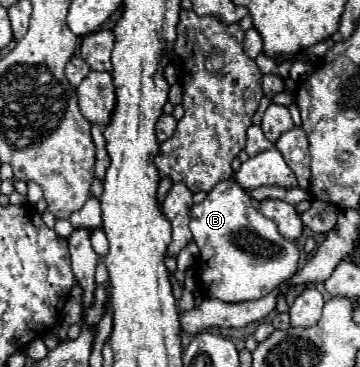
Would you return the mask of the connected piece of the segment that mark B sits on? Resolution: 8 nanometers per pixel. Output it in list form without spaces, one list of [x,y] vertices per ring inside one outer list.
[[[230,178],[216,184],[204,202],[192,206],[190,230],[200,248],[200,282],[206,296],[224,302],[258,300],[296,272],[300,250],[282,238],[276,224],[262,216],[250,200]]]

